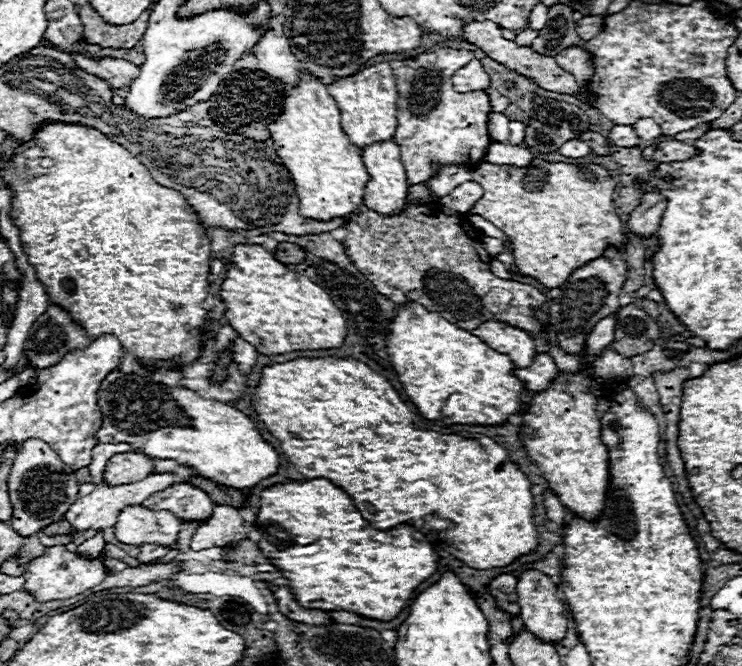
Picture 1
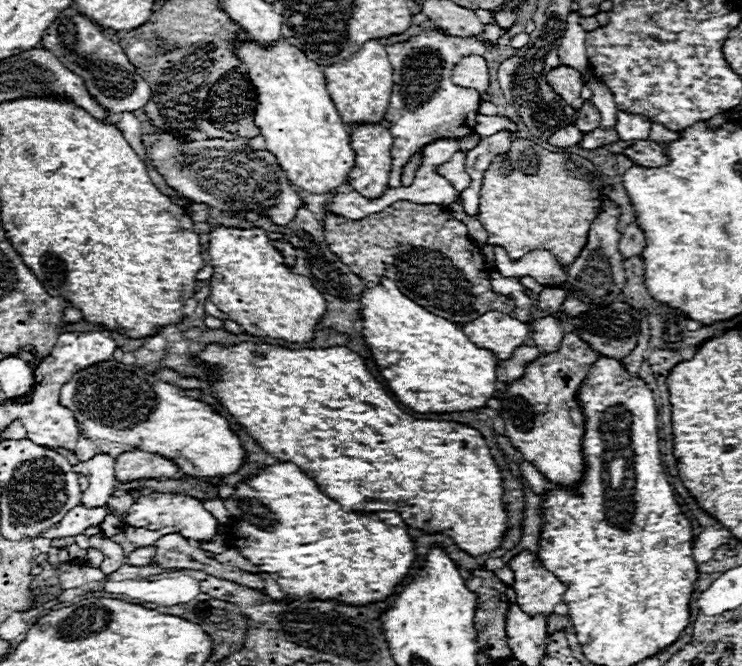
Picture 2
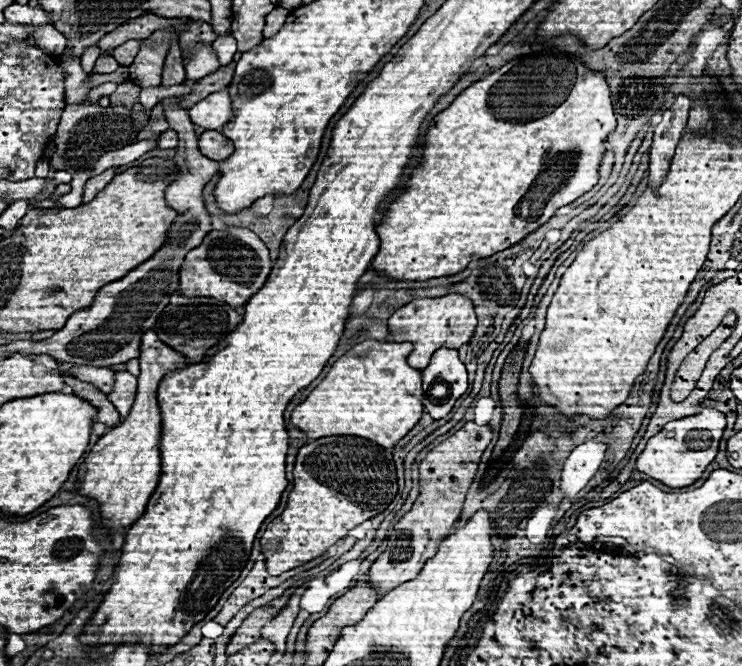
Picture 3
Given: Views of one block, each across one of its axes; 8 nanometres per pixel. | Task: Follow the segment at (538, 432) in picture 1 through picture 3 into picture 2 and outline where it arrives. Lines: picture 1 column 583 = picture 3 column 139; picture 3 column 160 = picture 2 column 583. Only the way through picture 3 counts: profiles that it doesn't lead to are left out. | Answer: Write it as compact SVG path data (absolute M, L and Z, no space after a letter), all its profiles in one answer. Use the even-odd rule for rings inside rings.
M564 334L556 352L540 354L526 366L522 378L506 382L496 392L496 398L502 404L500 416L504 420L506 438L524 460L536 464L552 484L568 488L582 478L584 416L576 402L576 390L596 360L596 352L592 352L592 348L588 348L576 334Z

